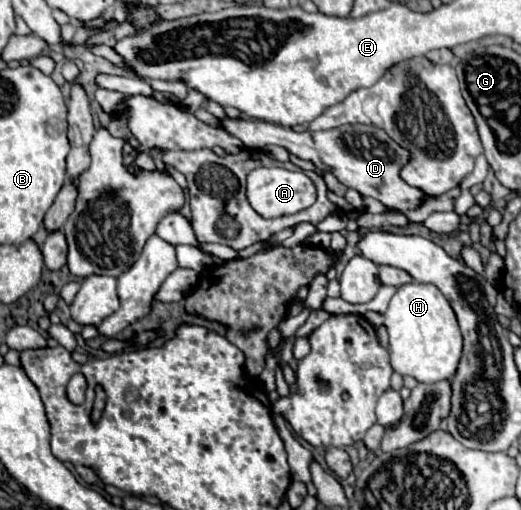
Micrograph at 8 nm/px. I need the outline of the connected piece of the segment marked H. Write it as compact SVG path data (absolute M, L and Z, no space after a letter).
M410 282L396 290L390 300L390 306L384 314L366 312L364 314L376 328L384 324L390 334L390 358L394 372L402 376L412 376L418 382L438 382L450 380L458 368L462 354L462 334L458 320L448 300L432 284Z

